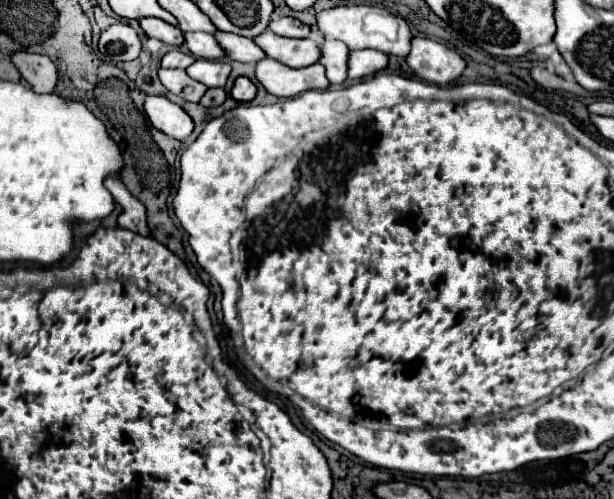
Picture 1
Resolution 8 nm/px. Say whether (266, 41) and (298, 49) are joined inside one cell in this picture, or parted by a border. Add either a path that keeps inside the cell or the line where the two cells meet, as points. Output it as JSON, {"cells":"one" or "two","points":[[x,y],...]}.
{"cells":"one","points":[[297,55]]}

